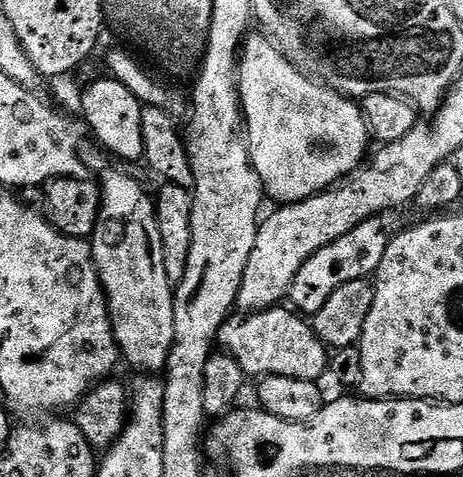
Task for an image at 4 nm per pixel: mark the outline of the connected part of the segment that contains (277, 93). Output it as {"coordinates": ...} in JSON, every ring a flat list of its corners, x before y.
{"coordinates":[[248,35,237,60,247,149,263,191,280,205,326,192,364,163,369,129,362,107,296,68,266,36]]}

